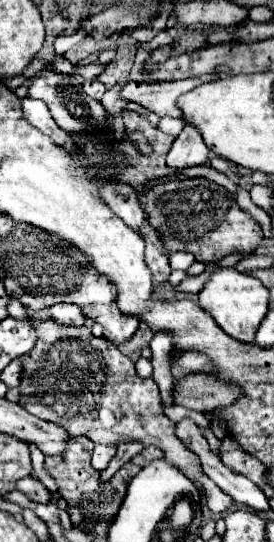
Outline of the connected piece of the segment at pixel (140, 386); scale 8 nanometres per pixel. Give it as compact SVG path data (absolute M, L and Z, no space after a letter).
M32 321L32 325L38 333L38 341L36 341L34 351L30 351L24 357L26 367L24 367L22 383L20 383L20 389L22 389L20 405L26 411L30 411L32 415L40 419L54 421L58 425L68 427L72 437L84 435L94 443L140 441L144 443L144 447L154 445L164 451L164 459L168 463L172 463L174 467L180 467L180 471L184 471L188 479L192 479L194 483L202 487L202 491L206 493L206 503L210 511L224 513L226 509L234 505L234 501L228 499L228 495L224 495L224 491L220 491L220 487L216 487L216 483L212 483L212 479L204 475L196 455L192 455L192 451L188 451L180 443L180 439L174 435L174 423L162 413L160 391L154 379L138 377L134 363L124 353L120 353L114 343L108 343L108 339L102 339L102 337L94 337L88 327L68 327L54 321Z

